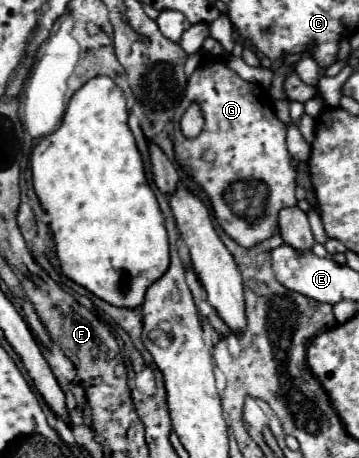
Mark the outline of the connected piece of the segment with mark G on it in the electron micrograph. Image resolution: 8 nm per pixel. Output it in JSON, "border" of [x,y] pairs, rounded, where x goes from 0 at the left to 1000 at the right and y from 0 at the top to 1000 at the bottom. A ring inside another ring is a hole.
{"border":[[[607,131],[557,140],[524,170],[518,205],[485,253],[485,332],[496,358],[518,367],[585,428],[596,467],[624,507],[680,541],[702,541],[763,515],[763,502],[774,507],[774,463],[797,450],[825,450],[825,376],[797,323],[797,275],[774,262],[747,210],[713,183],[680,179]],[[529,223],[557,227],[574,262],[557,297],[535,306],[501,288],[496,271]]]}

